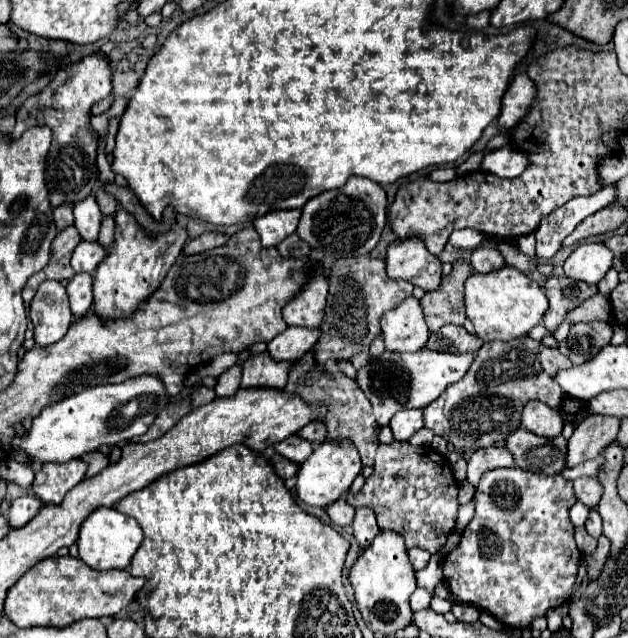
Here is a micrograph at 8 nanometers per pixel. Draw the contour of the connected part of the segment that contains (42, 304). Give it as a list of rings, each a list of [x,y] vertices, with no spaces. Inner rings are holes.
[[[44,281],[38,287],[30,303],[30,319],[34,325],[34,339],[42,347],[52,345],[66,335],[70,323],[74,321],[74,315],[62,283]]]

